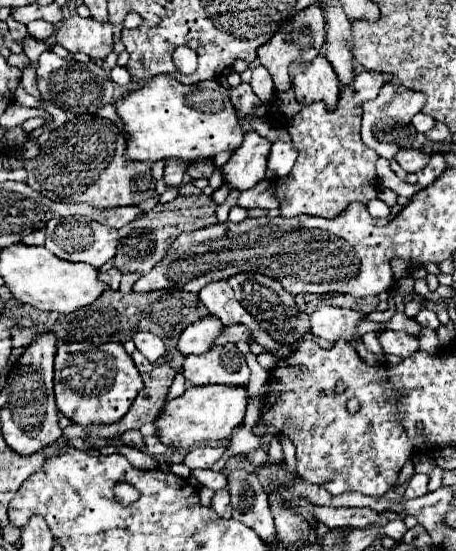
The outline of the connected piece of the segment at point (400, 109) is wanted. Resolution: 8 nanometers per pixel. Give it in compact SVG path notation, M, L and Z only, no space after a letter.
M386 83L380 89L376 99L362 103L362 109L364 109L364 113L362 113L362 141L384 159L394 159L400 149L412 147L412 139L416 137L416 129L410 123L410 119L426 103L426 97L420 91L406 89L406 91L398 93L398 95L390 95L390 89L404 89L404 87L394 87L394 85Z

